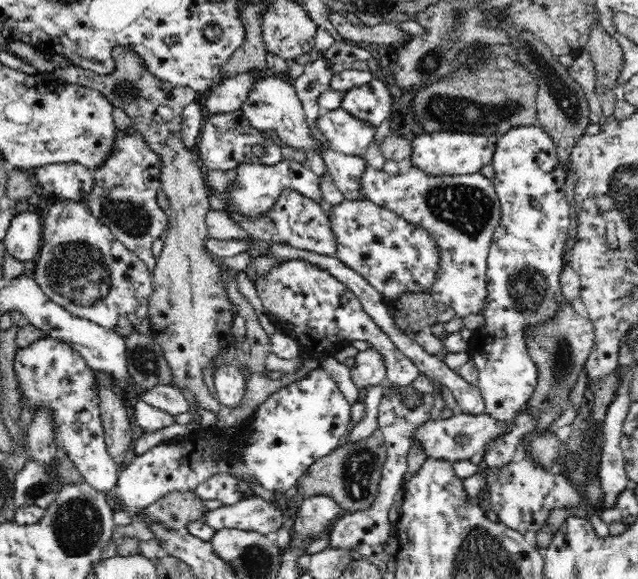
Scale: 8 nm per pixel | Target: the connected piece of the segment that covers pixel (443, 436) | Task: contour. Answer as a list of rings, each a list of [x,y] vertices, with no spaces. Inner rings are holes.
[[[455,412],[448,419],[429,418],[426,423],[419,424],[412,437],[413,445],[420,445],[426,452],[428,458],[444,459],[447,462],[470,460],[472,456],[478,454],[484,447],[493,440],[502,437],[504,433],[512,432],[514,426],[506,426],[504,422],[498,422],[496,418],[484,412],[480,415],[470,415],[464,412]]]

